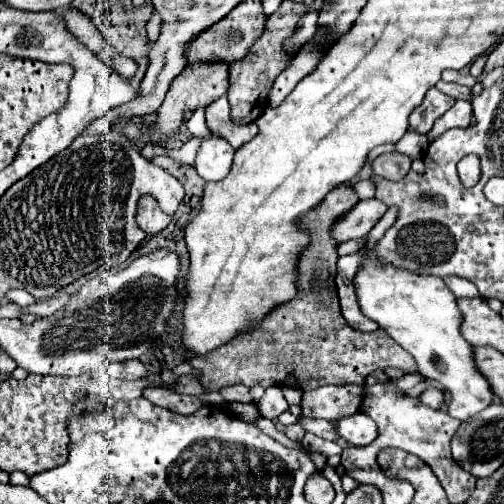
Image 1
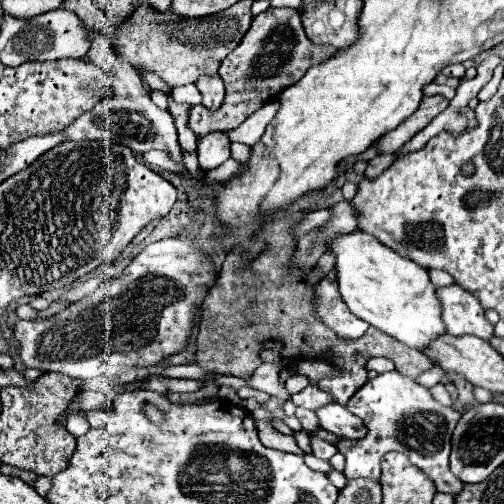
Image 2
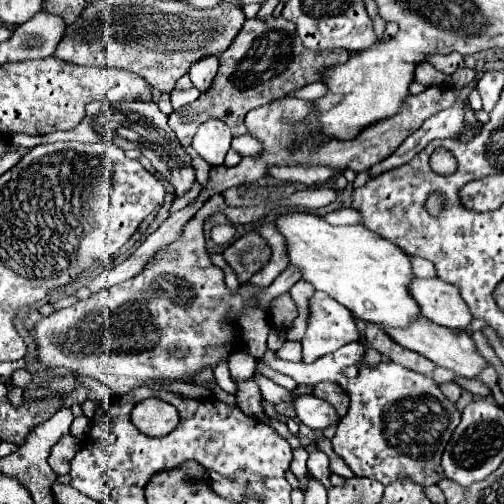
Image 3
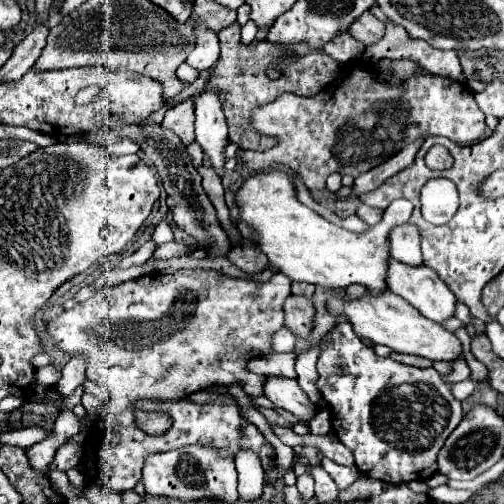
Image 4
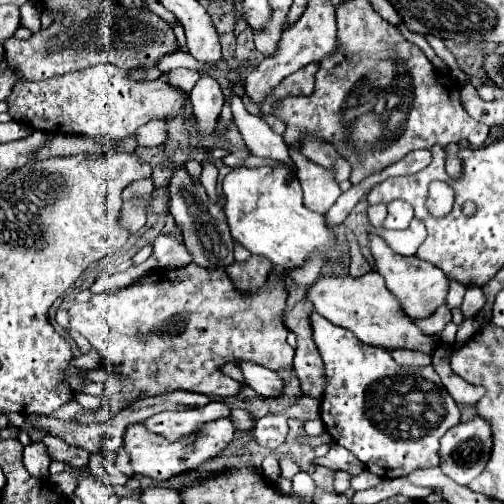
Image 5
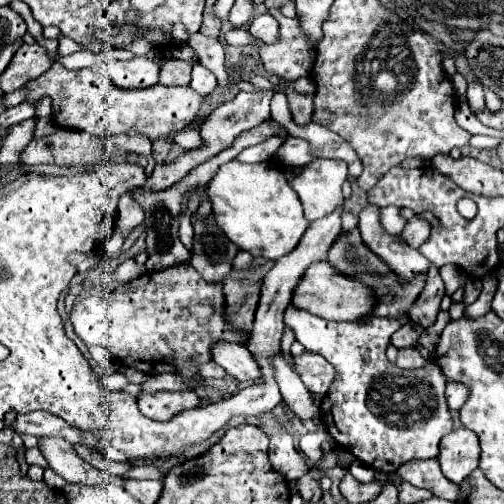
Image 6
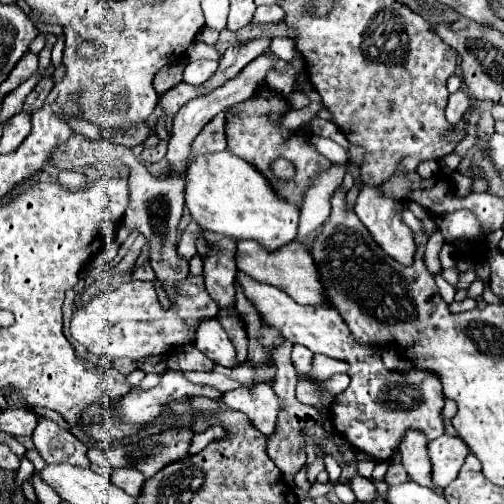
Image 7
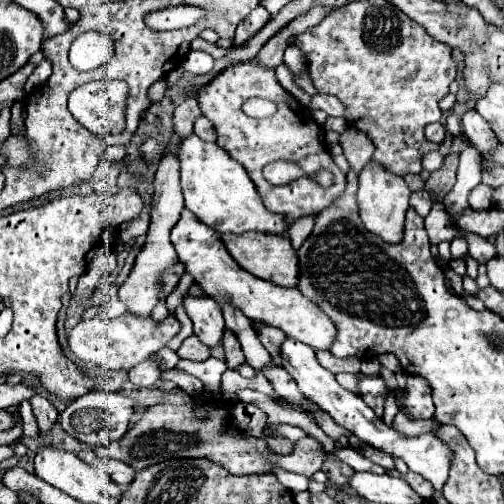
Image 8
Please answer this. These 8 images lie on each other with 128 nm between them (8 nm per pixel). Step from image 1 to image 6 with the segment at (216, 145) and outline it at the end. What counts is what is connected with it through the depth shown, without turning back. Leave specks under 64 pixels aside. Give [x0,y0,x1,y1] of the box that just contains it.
[192,64,284,163]

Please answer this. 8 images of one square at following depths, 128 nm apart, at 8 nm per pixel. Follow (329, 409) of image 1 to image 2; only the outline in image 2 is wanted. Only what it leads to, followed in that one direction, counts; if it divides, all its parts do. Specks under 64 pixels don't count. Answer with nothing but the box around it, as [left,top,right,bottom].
[292,384,334,410]

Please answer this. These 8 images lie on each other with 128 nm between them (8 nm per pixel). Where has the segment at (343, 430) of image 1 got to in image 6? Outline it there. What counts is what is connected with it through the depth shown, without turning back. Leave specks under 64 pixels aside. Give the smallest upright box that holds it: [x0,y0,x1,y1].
[212,342,262,382]

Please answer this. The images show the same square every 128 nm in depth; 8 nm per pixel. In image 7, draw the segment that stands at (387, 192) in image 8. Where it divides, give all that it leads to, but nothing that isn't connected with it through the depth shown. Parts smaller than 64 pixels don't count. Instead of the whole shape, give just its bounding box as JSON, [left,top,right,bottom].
[354,186,416,266]

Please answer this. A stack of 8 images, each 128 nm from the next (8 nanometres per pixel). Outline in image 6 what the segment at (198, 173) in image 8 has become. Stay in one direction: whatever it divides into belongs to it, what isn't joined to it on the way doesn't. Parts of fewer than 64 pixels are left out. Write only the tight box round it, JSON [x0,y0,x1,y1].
[206,160,310,260]

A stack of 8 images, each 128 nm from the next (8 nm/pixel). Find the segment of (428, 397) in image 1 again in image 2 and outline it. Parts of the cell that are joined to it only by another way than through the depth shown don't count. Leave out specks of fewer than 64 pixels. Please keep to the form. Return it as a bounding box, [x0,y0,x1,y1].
[430,384,452,406]

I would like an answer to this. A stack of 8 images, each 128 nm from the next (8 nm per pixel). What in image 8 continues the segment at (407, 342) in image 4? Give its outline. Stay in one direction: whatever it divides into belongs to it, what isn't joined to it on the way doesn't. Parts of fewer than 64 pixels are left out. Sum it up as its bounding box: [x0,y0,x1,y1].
[222,232,300,288]

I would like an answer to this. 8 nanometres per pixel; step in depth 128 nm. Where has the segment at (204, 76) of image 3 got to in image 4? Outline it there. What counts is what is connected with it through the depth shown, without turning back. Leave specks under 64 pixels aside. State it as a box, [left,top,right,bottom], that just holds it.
[186,22,220,72]

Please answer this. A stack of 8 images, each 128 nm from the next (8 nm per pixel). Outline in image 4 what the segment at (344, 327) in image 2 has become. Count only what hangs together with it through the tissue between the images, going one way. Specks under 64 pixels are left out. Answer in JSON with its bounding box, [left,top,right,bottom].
[296,332,330,404]

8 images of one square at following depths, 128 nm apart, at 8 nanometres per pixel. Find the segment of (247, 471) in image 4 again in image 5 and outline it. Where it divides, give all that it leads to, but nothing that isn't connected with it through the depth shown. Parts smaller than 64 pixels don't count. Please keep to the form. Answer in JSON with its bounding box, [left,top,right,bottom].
[232,408,254,434]

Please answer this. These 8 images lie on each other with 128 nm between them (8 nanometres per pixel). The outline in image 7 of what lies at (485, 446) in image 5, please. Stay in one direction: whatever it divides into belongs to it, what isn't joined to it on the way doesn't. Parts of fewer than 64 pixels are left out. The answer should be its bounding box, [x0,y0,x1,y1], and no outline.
[428,436,470,494]

